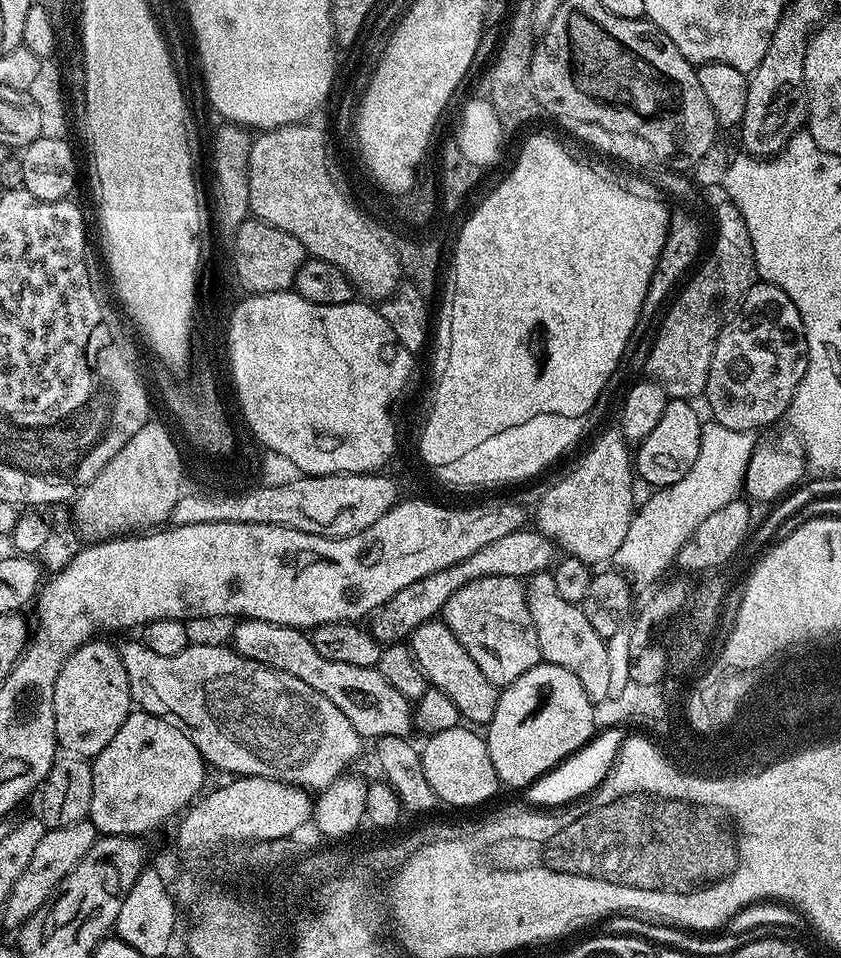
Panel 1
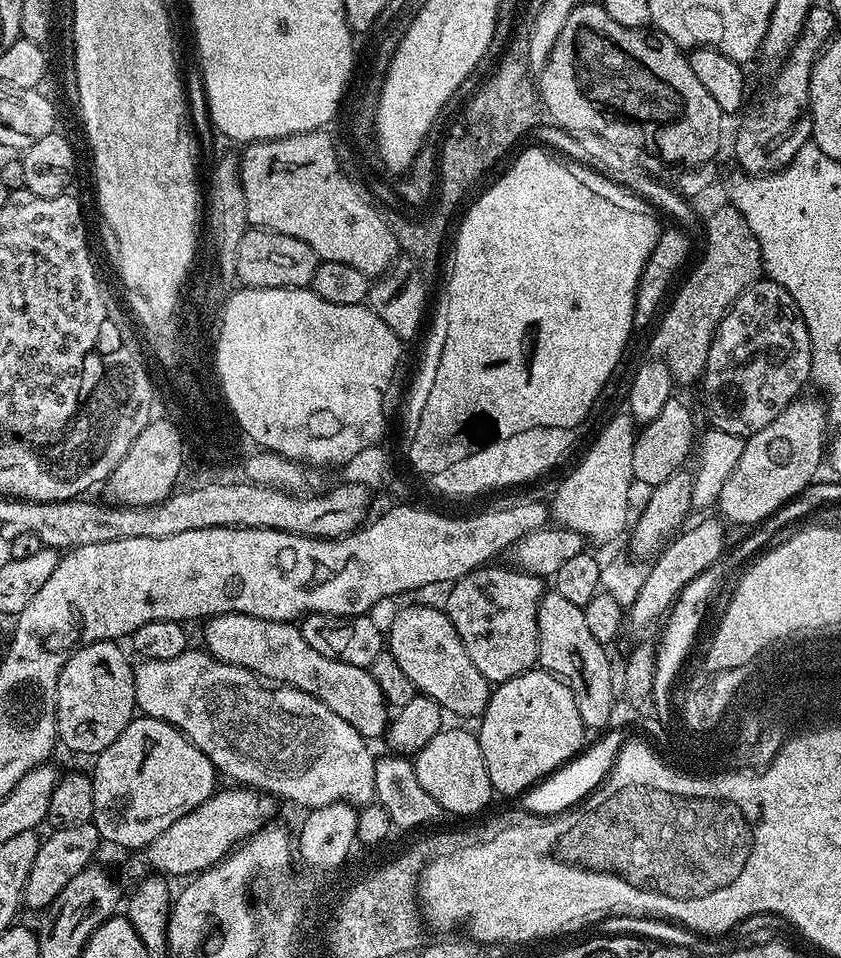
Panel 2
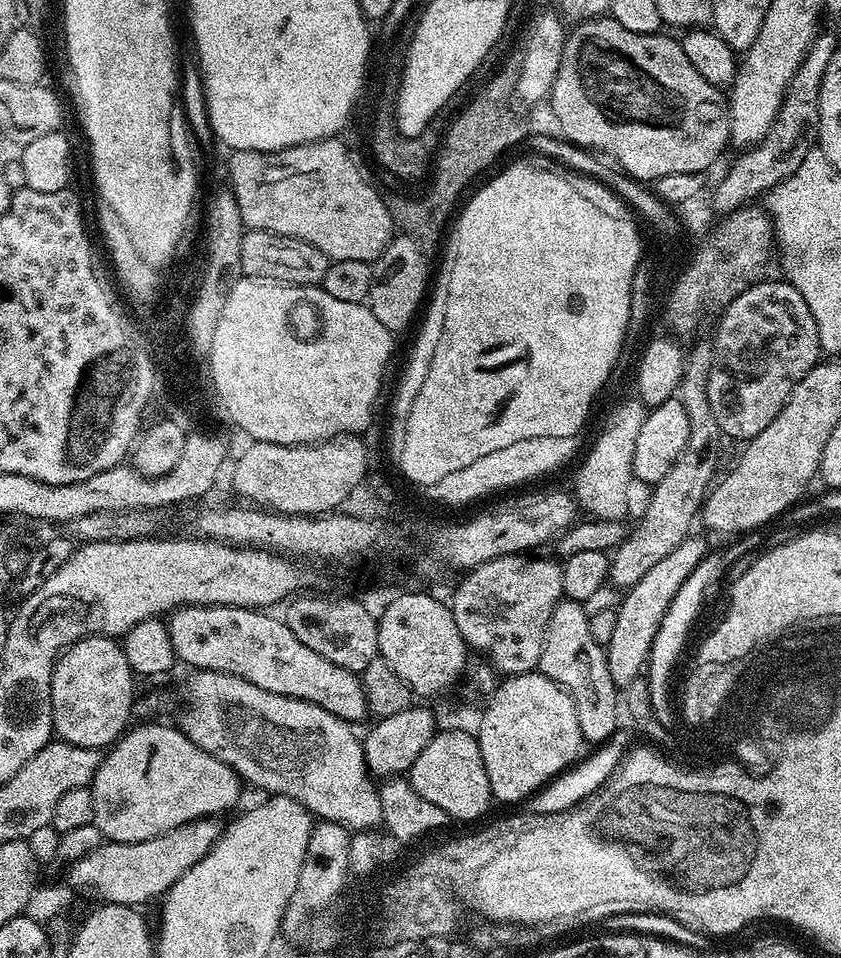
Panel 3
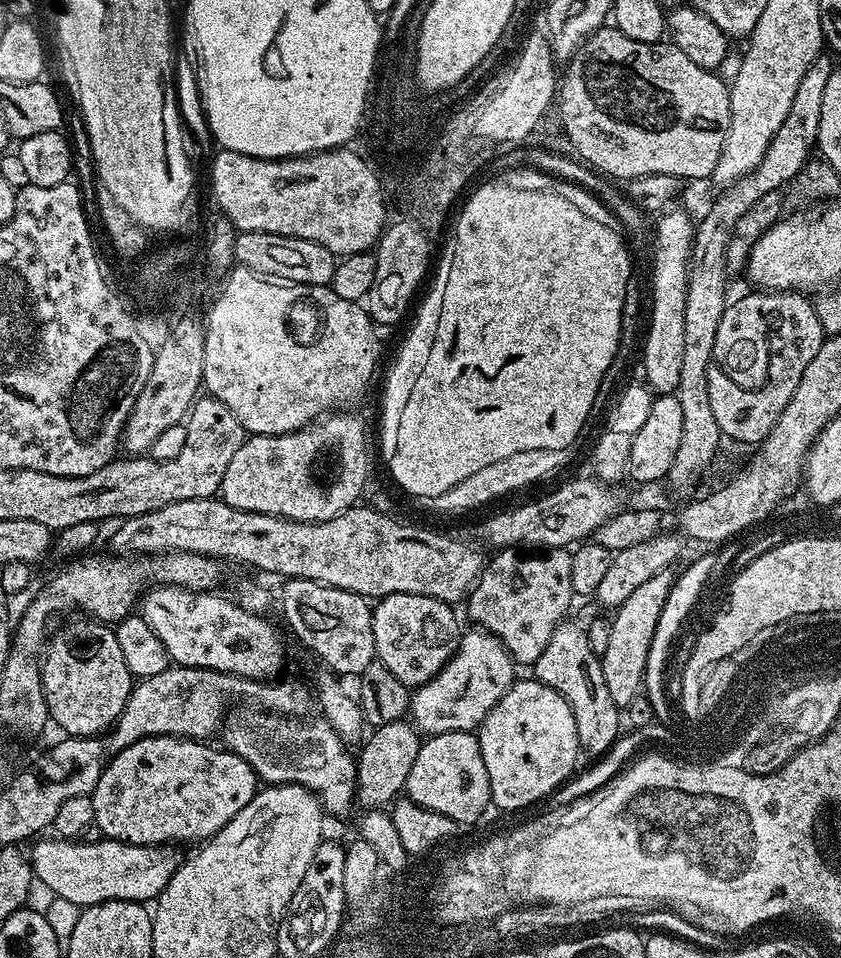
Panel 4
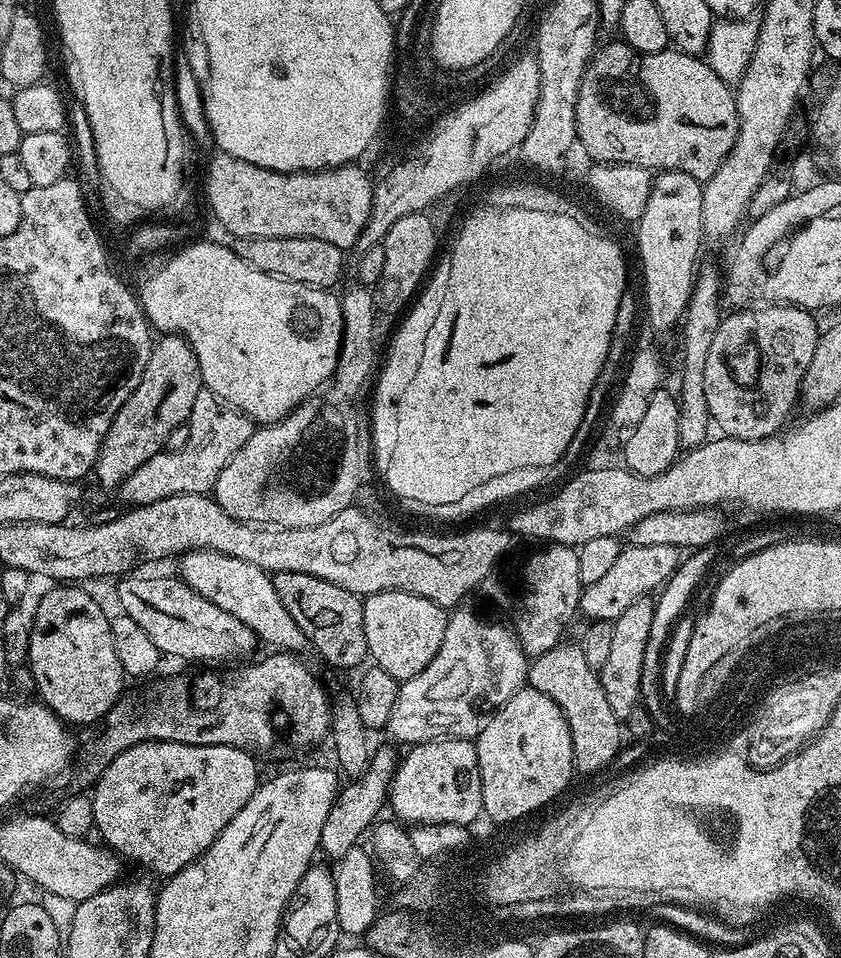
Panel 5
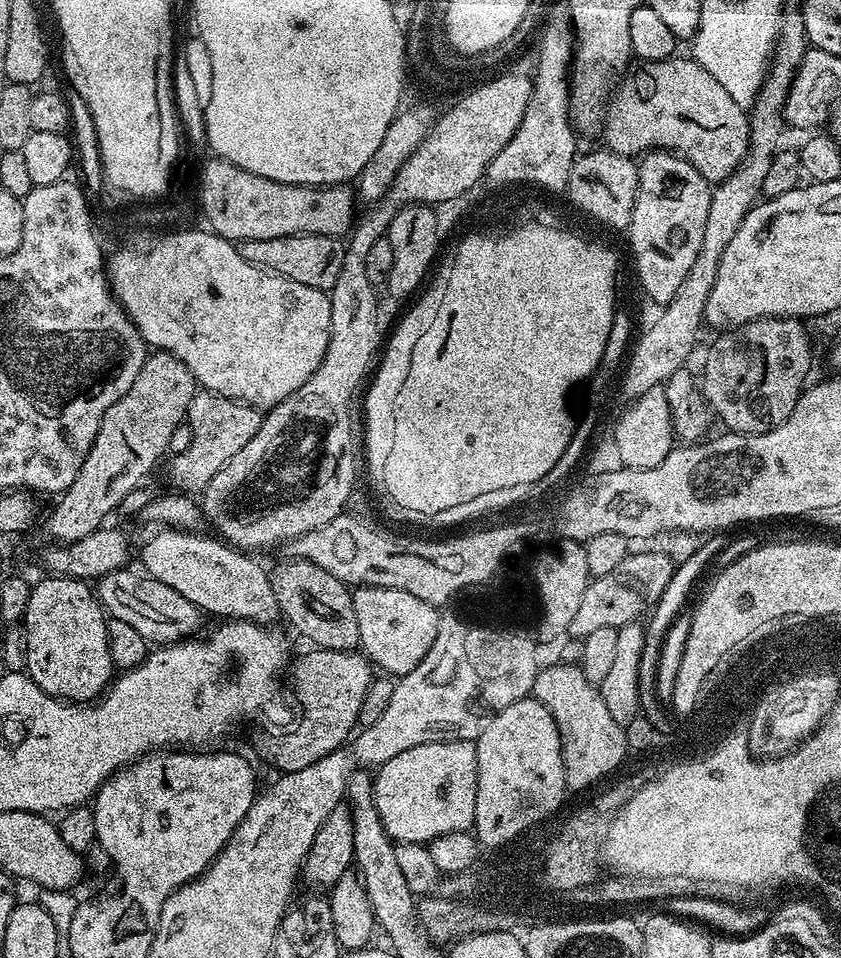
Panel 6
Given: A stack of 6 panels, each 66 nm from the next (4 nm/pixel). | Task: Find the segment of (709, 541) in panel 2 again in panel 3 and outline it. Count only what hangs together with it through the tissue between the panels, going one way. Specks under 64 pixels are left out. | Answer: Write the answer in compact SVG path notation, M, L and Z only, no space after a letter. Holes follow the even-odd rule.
M690 534L675 550L670 550L662 562L657 562L634 587L623 593L624 601L615 609L617 622L614 635L606 646L610 678L617 689L623 690L645 671L648 658L652 655L652 643L658 634L659 624L671 604L679 587L690 577L706 555L706 548L696 534Z

